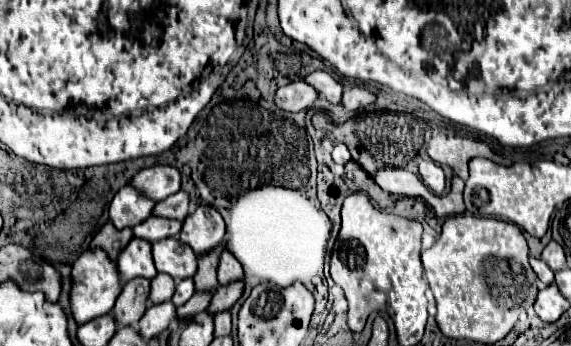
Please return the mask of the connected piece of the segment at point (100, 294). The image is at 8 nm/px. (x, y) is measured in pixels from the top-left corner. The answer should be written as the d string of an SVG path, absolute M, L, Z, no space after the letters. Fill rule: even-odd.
M87 250L73 262L69 308L71 308L71 316L77 324L85 324L93 318L109 314L119 292L121 292L121 280L119 280L117 264L111 262L103 250Z

